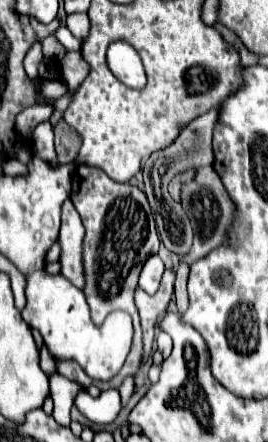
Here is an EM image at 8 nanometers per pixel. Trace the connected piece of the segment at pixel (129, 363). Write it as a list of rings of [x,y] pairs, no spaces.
[[[78,166],[73,172],[72,191],[70,199],[73,200],[77,212],[81,214],[83,226],[85,226],[85,242],[83,242],[83,264],[85,264],[85,298],[91,308],[91,320],[99,326],[113,310],[125,310],[133,318],[135,336],[131,352],[117,376],[111,380],[93,380],[74,360],[57,360],[57,370],[61,376],[75,380],[83,386],[99,386],[101,390],[107,388],[119,388],[121,382],[129,374],[137,374],[137,370],[143,364],[143,342],[141,342],[141,326],[139,326],[139,312],[135,308],[135,288],[139,280],[139,272],[145,264],[145,260],[159,250],[159,234],[155,228],[155,218],[149,206],[149,200],[143,190],[137,186],[119,184],[111,180],[101,168],[91,166]]]

